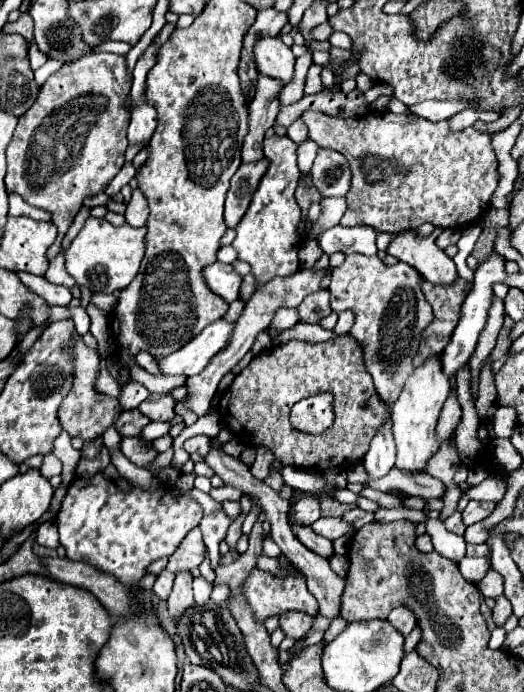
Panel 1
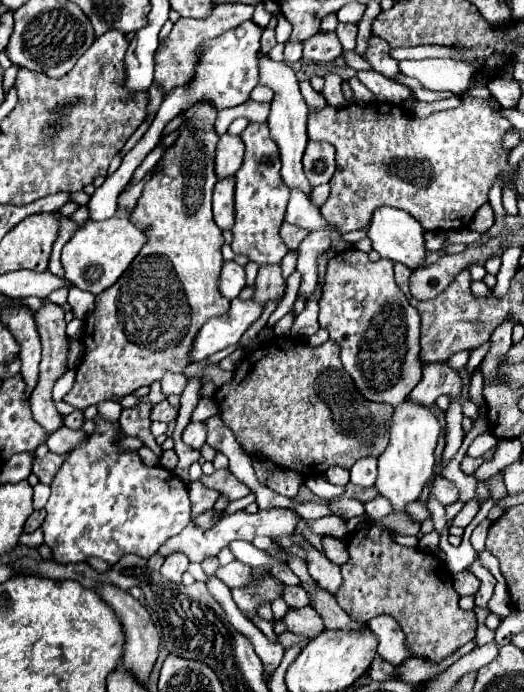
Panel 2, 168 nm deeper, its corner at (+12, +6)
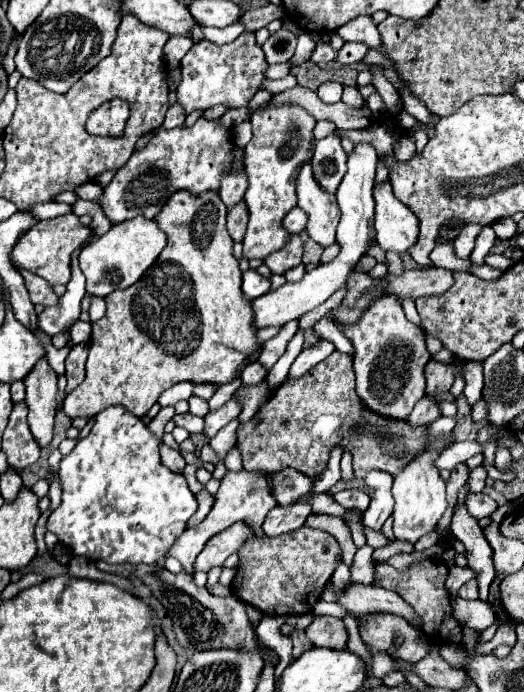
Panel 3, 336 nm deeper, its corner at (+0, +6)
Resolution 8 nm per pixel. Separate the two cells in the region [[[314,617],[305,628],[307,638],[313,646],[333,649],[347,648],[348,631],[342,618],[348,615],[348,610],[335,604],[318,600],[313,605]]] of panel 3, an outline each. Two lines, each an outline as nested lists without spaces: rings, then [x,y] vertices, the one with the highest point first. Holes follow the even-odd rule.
[[[318,600],[315,605],[313,605],[313,615],[330,615],[336,618],[343,618],[348,615],[348,610],[335,604],[334,602],[325,602],[325,600]]]
[[[315,615],[305,628],[313,646],[333,649],[347,648],[348,631],[341,618],[330,615]]]

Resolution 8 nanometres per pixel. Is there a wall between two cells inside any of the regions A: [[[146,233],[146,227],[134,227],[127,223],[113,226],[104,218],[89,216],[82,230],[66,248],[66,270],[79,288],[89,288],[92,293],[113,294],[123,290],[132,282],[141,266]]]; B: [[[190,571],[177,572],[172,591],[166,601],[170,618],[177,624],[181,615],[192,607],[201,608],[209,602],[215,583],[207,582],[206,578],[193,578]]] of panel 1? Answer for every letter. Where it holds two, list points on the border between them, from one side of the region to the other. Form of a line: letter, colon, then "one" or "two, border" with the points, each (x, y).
A: one
B: two, border (193, 578), (192, 597), (195, 606)

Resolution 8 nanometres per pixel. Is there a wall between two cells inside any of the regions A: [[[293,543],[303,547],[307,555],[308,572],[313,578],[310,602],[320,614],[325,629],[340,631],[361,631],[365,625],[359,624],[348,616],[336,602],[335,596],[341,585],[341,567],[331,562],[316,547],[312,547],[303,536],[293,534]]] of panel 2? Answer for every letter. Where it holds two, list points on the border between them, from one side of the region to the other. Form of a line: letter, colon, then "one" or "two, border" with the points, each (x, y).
A: two, border (313, 581), (323, 589), (334, 596)

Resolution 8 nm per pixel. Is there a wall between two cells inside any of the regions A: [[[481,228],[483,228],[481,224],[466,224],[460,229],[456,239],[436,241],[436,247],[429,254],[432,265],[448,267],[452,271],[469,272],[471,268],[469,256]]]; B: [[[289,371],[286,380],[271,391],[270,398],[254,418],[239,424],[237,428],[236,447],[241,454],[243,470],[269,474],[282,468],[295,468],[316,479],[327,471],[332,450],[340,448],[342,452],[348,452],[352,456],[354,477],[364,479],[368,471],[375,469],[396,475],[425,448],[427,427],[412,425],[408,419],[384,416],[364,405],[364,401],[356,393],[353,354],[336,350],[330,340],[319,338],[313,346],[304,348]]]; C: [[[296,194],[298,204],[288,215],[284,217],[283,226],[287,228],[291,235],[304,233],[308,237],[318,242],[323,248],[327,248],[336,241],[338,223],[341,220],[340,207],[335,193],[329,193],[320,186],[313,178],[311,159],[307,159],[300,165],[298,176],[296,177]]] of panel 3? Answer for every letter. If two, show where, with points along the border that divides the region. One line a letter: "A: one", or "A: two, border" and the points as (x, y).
A: two, border (453, 240), (455, 254), (460, 258), (468, 259)
B: two, border (335, 350), (301, 375), (296, 377), (288, 376)
C: two, border (297, 207), (299, 206), (307, 214), (305, 230)

